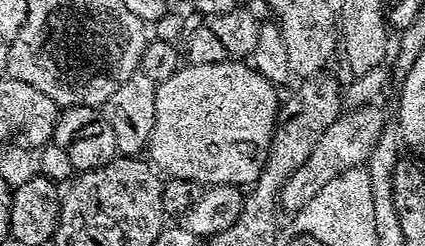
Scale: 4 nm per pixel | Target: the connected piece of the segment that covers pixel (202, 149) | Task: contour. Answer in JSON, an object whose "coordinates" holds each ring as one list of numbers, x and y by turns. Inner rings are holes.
{"coordinates":[[227,61,216,65,182,65,168,81,156,87,156,121,148,159,171,179,190,179,199,185,232,185,249,188,260,177,270,155,270,142,278,121,280,98,275,84,249,62]]}

